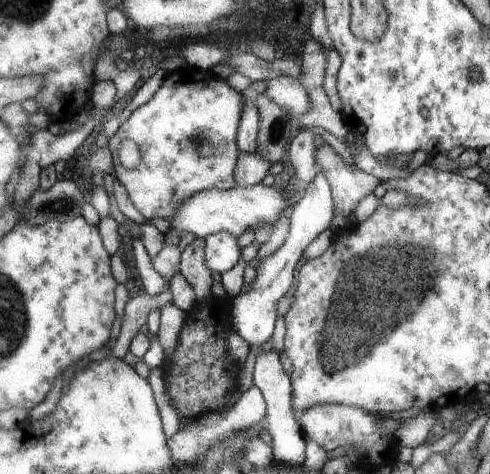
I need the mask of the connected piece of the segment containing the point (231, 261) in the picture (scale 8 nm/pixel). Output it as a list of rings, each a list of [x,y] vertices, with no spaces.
[[[222,231],[206,240],[206,264],[212,272],[224,274],[240,261],[242,247],[239,247],[237,236]]]

